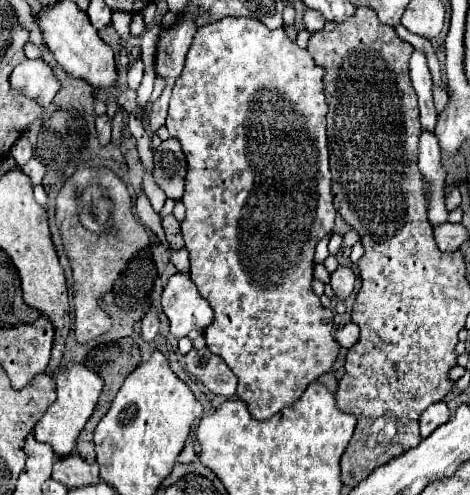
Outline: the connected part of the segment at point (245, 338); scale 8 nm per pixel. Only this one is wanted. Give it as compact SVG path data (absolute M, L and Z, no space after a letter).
M224 18L220 22L202 26L196 30L192 46L186 56L186 64L182 74L176 78L172 88L166 128L172 138L182 144L182 150L188 160L186 174L186 190L182 202L186 206L186 218L182 220L182 236L186 248L190 252L190 278L196 284L200 296L208 300L214 310L212 326L204 330L206 348L212 354L220 356L230 370L238 376L238 396L248 404L252 416L256 420L272 418L282 408L294 404L306 386L314 382L320 374L328 372L338 356L338 342L332 338L334 316L332 310L320 304L320 298L312 290L312 268L314 268L314 248L316 244L332 232L336 208L332 204L330 192L330 168L328 168L328 144L326 144L326 102L324 102L324 68L316 66L312 56L298 48L288 36L284 28L270 30L262 22L252 18Z

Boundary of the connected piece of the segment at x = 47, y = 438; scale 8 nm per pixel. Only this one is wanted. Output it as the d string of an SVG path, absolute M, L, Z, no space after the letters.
M68 362L66 366L56 370L56 400L48 408L48 412L40 418L34 428L34 438L38 442L46 442L54 448L56 456L68 456L76 448L76 438L82 432L84 424L94 412L96 400L102 390L100 376L80 362Z

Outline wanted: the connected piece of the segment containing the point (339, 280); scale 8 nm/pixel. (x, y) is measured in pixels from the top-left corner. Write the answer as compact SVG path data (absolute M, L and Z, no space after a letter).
M338 266L338 270L330 278L330 286L332 286L338 300L346 300L352 294L354 280L356 280L354 272L348 266Z

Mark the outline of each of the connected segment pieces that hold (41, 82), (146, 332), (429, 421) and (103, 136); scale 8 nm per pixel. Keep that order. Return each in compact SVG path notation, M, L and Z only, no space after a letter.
M24 60L20 62L10 76L12 90L18 90L26 98L32 98L42 108L48 108L52 104L52 98L56 96L60 84L54 76L52 68L44 64L42 60Z
M150 310L146 316L144 316L144 320L142 320L142 340L144 342L152 342L154 340L154 336L158 334L158 326L160 326L160 320L158 320L158 314L156 314L156 310Z
M436 402L436 404L428 406L420 416L420 434L422 434L422 438L430 436L438 426L446 424L448 418L450 418L450 412L448 412L446 402Z
M98 116L96 118L96 132L98 132L98 142L102 146L110 144L110 118L108 116Z

